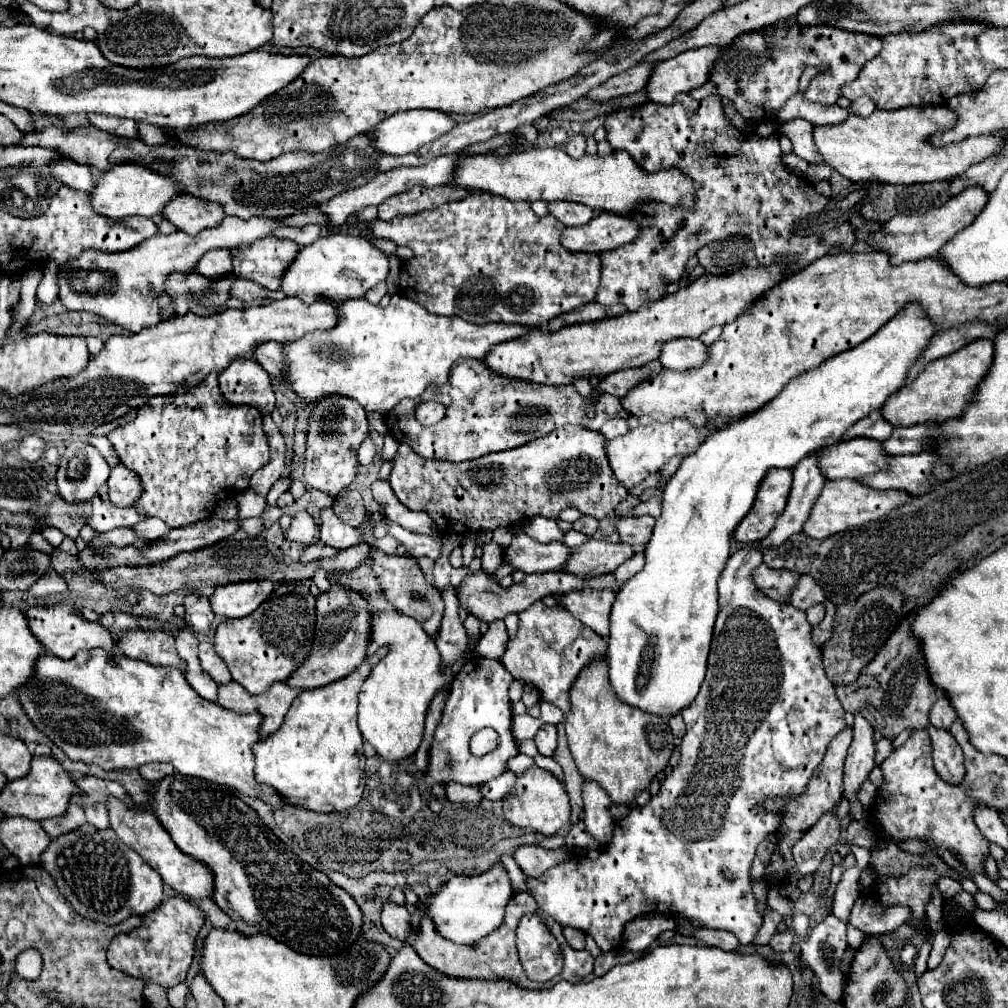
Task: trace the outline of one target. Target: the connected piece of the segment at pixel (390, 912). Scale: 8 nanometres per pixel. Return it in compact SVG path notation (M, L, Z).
M386 901L382 905L382 927L388 935L406 941L408 931L410 931L410 913L406 911L404 905Z

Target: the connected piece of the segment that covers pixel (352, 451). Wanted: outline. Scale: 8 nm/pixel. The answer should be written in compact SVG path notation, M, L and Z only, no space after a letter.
M332 397L324 401L324 417L316 421L316 415L308 421L308 449L306 449L306 467L304 467L304 481L318 491L336 497L342 489L346 489L358 471L356 451L362 441L368 437L368 419L366 411L352 403L352 399Z

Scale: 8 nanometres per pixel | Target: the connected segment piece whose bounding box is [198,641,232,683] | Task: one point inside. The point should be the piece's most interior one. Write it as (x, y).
(211, 663)

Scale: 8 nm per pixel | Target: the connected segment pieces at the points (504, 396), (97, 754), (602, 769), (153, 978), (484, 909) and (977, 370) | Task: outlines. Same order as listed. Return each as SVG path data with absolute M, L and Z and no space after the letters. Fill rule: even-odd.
M460 359L454 365L456 367L452 367L450 373L454 373L458 381L462 379L462 383L454 381L452 377L444 385L428 385L418 399L402 399L392 411L388 411L388 415L384 415L390 435L408 443L414 453L424 459L468 461L488 453L526 445L566 423L580 423L586 429L598 431L608 419L628 419L626 411L620 407L620 399L614 395L600 395L596 403L596 415L590 419L586 415L586 401L576 393L574 385L548 387L532 381L508 379L488 371L486 365L476 359ZM428 399L446 405L446 417L432 427L420 425L414 417L418 403Z
M92 649L92 651L80 651L76 653L72 659L62 661L56 659L50 651L42 651L34 663L34 671L32 677L26 681L26 685L20 685L14 695L18 697L24 713L28 715L28 719L36 725L36 729L40 733L44 733L52 743L56 743L72 761L84 761L84 763L96 763L100 765L104 771L118 771L118 769L138 769L144 763L152 763L152 761L160 761L160 763L170 763L180 775L186 777L200 777L218 785L230 785L234 789L238 789L240 793L246 793L250 797L262 799L270 805L280 805L284 807L284 801L280 799L280 795L276 795L276 791L272 791L268 785L258 785L254 779L254 765L252 765L252 743L260 741L258 735L258 727L260 727L260 715L258 713L236 713L236 711L228 711L222 709L220 705L200 699L196 695L196 691L192 691L192 687L188 687L188 681L184 679L184 673L176 667L160 667L160 665L152 665L152 663L144 663L142 659L128 659L124 655L116 655L116 653L106 653L104 649Z
M604 657L588 663L580 671L580 675L576 677L576 681L572 683L572 689L570 689L570 705L572 707L570 707L570 713L566 715L564 727L566 727L566 737L570 743L572 757L578 765L578 771L582 773L584 779L600 783L608 791L608 795L612 797L614 803L630 803L636 797L636 791L648 789L652 777L658 771L662 771L670 759L670 753L674 747L672 745L674 735L672 735L666 719L620 701L610 685L608 663Z
M168 897L142 917L142 925L130 933L120 933L108 947L108 963L130 977L138 977L144 983L156 983L160 987L174 987L186 979L190 963L194 959L194 941L204 925L204 911L186 897Z
M502 865L492 867L484 875L476 877L452 877L448 879L434 895L428 897L426 903L418 903L412 913L412 925L418 925L424 917L428 917L434 929L448 941L460 945L472 945L482 937L490 935L496 927L500 927L504 919L504 907L512 897L512 885L508 873Z
M980 339L962 347L960 351L930 361L908 387L904 385L896 395L890 395L884 407L880 409L884 419L894 427L910 427L910 425L924 425L924 423L940 423L946 419L960 417L980 379L986 375L992 361L992 341Z

